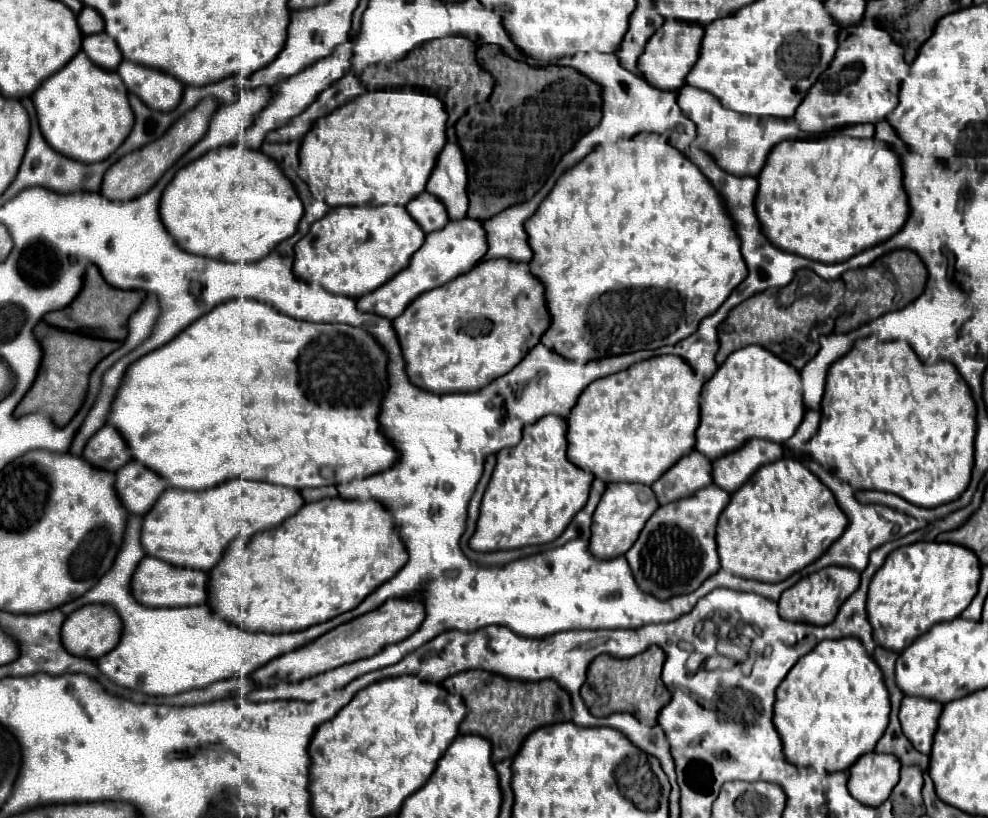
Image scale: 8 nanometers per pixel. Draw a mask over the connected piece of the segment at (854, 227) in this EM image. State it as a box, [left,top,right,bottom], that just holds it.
[757,135,909,263]

